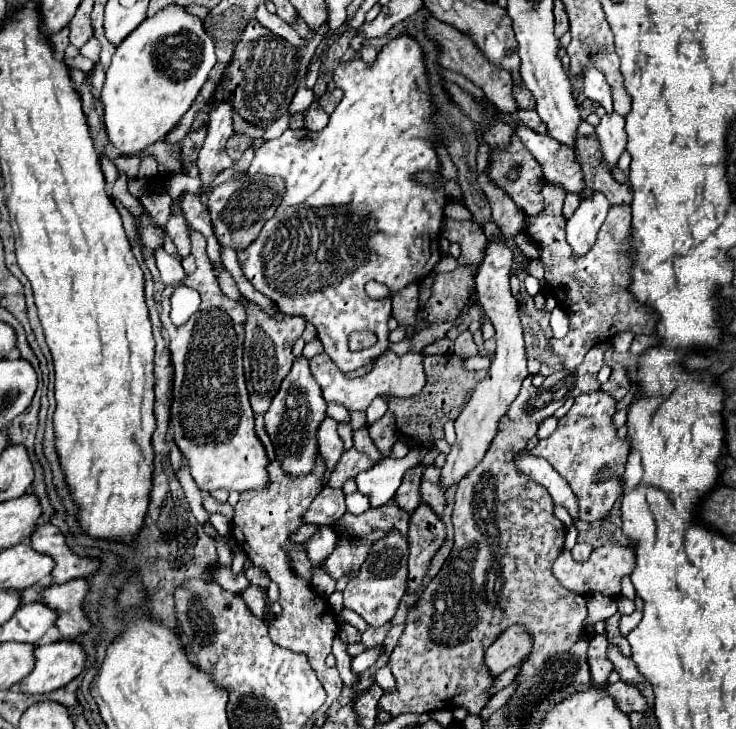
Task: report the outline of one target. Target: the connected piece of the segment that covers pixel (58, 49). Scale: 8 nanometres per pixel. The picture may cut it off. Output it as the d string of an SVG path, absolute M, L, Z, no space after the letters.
M65 27L65 29L61 29L59 33L51 35L49 41L51 41L55 53L57 53L57 55L63 55L63 51L65 51L67 45L69 45L69 27Z

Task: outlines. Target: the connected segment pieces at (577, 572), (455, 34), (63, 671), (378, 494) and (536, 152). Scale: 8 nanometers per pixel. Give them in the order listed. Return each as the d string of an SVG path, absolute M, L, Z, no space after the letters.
M607 543L599 549L595 549L589 557L589 561L585 563L577 563L569 551L563 551L559 555L559 561L553 563L553 573L557 577L557 581L573 591L573 593L579 593L579 595L585 595L585 593L593 593L593 591L599 591L603 595L609 595L609 597L615 597L619 595L621 591L621 577L623 575L629 575L633 571L633 551L631 551L631 545L627 547L621 547L621 545L615 545L615 543Z
M429 17L429 23L427 23L427 35L431 39L437 41L437 45L441 47L441 65L445 69L451 69L451 71L457 71L461 75L465 75L467 79L471 79L477 87L481 87L485 91L485 97L505 115L513 115L515 111L519 111L519 105L513 97L513 81L511 81L511 73L507 73L503 67L493 67L493 63L489 63L483 53L475 47L475 43L463 35L461 31L457 31L455 27L447 25L447 23L441 23L441 21L435 21L435 17Z
M57 641L35 647L35 669L21 681L21 691L47 693L71 683L85 667L87 653L81 643Z
M413 447L403 459L387 457L379 465L373 465L371 469L359 473L355 477L357 487L363 495L369 497L371 507L385 505L385 503L389 503L389 499L399 489L405 471L419 465L423 457L425 457L425 451L419 447Z
M523 123L515 125L515 135L543 167L543 175L547 181L559 183L565 191L581 193L583 197L591 195L591 189L587 189L583 183L583 173L571 147L559 143L553 137L537 133Z

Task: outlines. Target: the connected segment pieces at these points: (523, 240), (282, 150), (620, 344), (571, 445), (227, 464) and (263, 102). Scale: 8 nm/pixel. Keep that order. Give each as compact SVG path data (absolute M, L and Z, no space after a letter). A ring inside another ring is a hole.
M519 233L517 237L515 237L515 243L517 243L517 247L527 255L527 257L531 257L531 259L539 259L539 249L529 241L529 237L525 237L523 233Z
M403 33L391 39L377 53L373 63L365 63L363 59L341 61L339 69L333 71L333 81L343 91L343 99L323 131L287 129L281 137L271 139L257 149L249 173L279 175L285 179L287 191L279 211L265 223L255 243L239 253L239 263L255 289L275 301L279 311L303 315L313 323L325 353L343 373L349 373L371 363L389 347L387 321L391 317L391 297L381 301L369 299L365 283L373 279L387 285L391 293L397 293L409 283L425 279L441 259L439 237L445 217L443 207L449 199L443 185L429 187L415 179L417 173L441 177L441 161L437 155L439 135L437 125L433 123L437 109L431 99L423 47L411 35ZM363 329L373 331L377 343L369 349L351 353L347 349L349 335Z
M625 331L625 333L615 335L615 339L611 339L613 351L615 351L615 353L627 353L631 339L633 339L633 333L631 333L631 331Z
M603 393L579 395L565 417L559 419L557 429L537 443L533 455L547 459L555 471L559 471L573 493L579 499L581 521L595 521L609 515L613 503L621 495L619 479L629 455L627 439L619 439L615 427L611 425L611 415L615 413L615 401Z
M193 231L191 239L191 254L197 261L197 269L185 277L185 285L193 287L201 293L201 307L195 315L189 317L187 323L175 327L170 320L170 297L173 285L167 285L162 293L160 319L167 337L169 337L169 351L175 369L173 379L173 409L171 409L171 433L173 441L181 449L187 465L191 467L191 475L201 491L249 491L249 489L265 489L269 487L269 473L267 473L267 453L263 443L255 435L253 425L253 409L249 405L245 377L243 377L243 325L245 325L245 307L239 301L229 299L223 295L219 281L215 277L215 269L205 253L205 239L201 233Z
M251 19L243 31L241 43L235 49L235 57L231 65L225 71L225 77L215 93L215 101L231 101L235 111L245 117L247 121L259 125L259 127L269 127L275 119L279 119L287 109L289 103L299 89L299 85L305 81L305 73L309 67L309 61L315 53L315 47L321 43L323 35L327 33L329 25L323 25L323 31L315 35L313 41L309 41L307 51L295 51L291 43L285 39L279 39L275 33L267 31L257 19Z

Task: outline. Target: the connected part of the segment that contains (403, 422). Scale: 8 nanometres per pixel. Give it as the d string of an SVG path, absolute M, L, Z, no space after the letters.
M453 353L429 355L425 357L423 367L427 375L427 385L417 397L411 397L411 399L399 399L399 397L387 397L387 395L381 395L381 397L387 399L389 413L395 417L399 433L425 449L433 449L433 443L443 439L443 425L447 421L457 419L457 415L465 407L465 401L471 397L475 385L485 375L483 371L467 371L463 367L463 359Z

